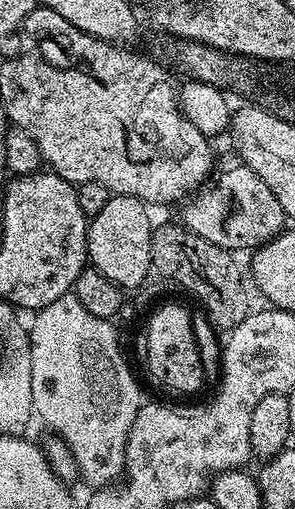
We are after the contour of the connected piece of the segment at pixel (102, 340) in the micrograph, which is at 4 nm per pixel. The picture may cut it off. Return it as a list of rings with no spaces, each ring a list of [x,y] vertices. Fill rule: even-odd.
[[[71,291],[60,295],[60,299],[48,303],[48,307],[37,310],[33,314],[34,322],[28,325],[28,336],[30,338],[30,358],[32,359],[32,403],[34,404],[34,412],[37,420],[42,420],[48,428],[52,429],[57,436],[61,437],[68,448],[71,449],[72,455],[75,457],[76,467],[78,468],[78,477],[86,480],[90,487],[101,487],[104,485],[113,485],[123,476],[126,467],[126,440],[128,439],[128,431],[132,431],[132,423],[136,419],[138,410],[144,404],[142,398],[142,389],[138,386],[138,381],[134,378],[134,373],[130,370],[130,365],[126,362],[126,357],[122,354],[122,349],[118,346],[118,333],[113,329],[111,322],[104,318],[97,318],[88,311],[77,295]]]

